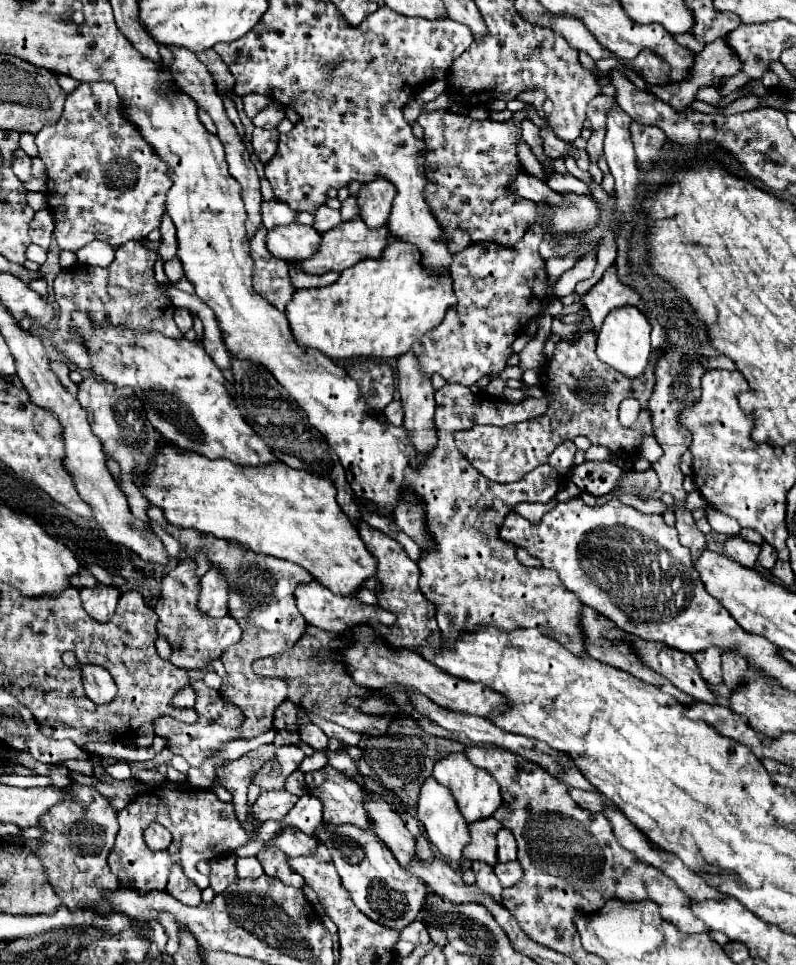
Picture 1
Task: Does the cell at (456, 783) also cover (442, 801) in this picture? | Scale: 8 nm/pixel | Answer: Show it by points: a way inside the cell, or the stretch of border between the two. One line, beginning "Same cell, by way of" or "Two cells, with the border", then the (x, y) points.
Two cells, with the border (432, 776), (437, 780), (437, 783), (449, 789), (453, 799), (457, 802), (461, 815), (463, 815), (468, 824)

